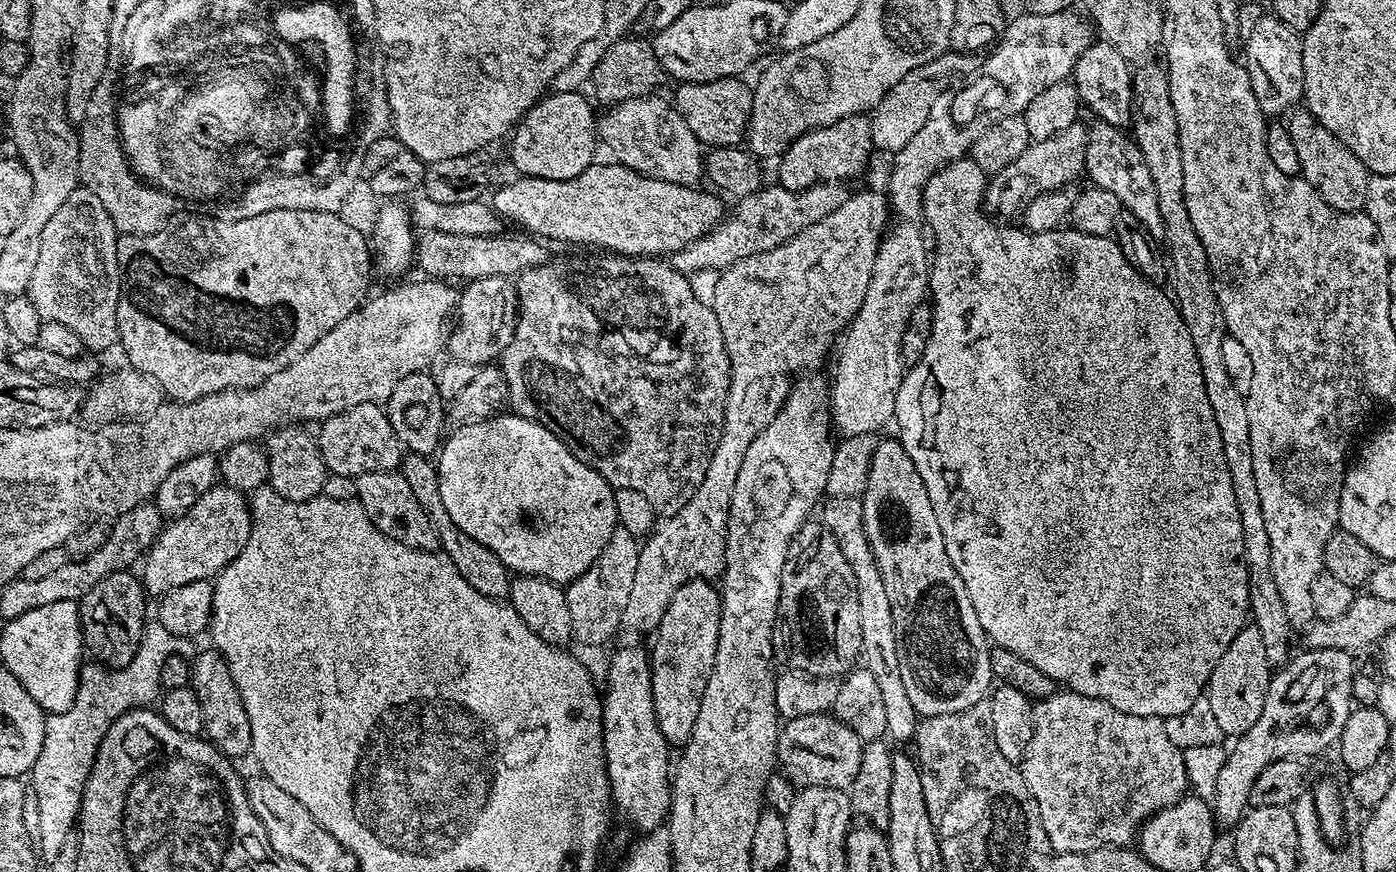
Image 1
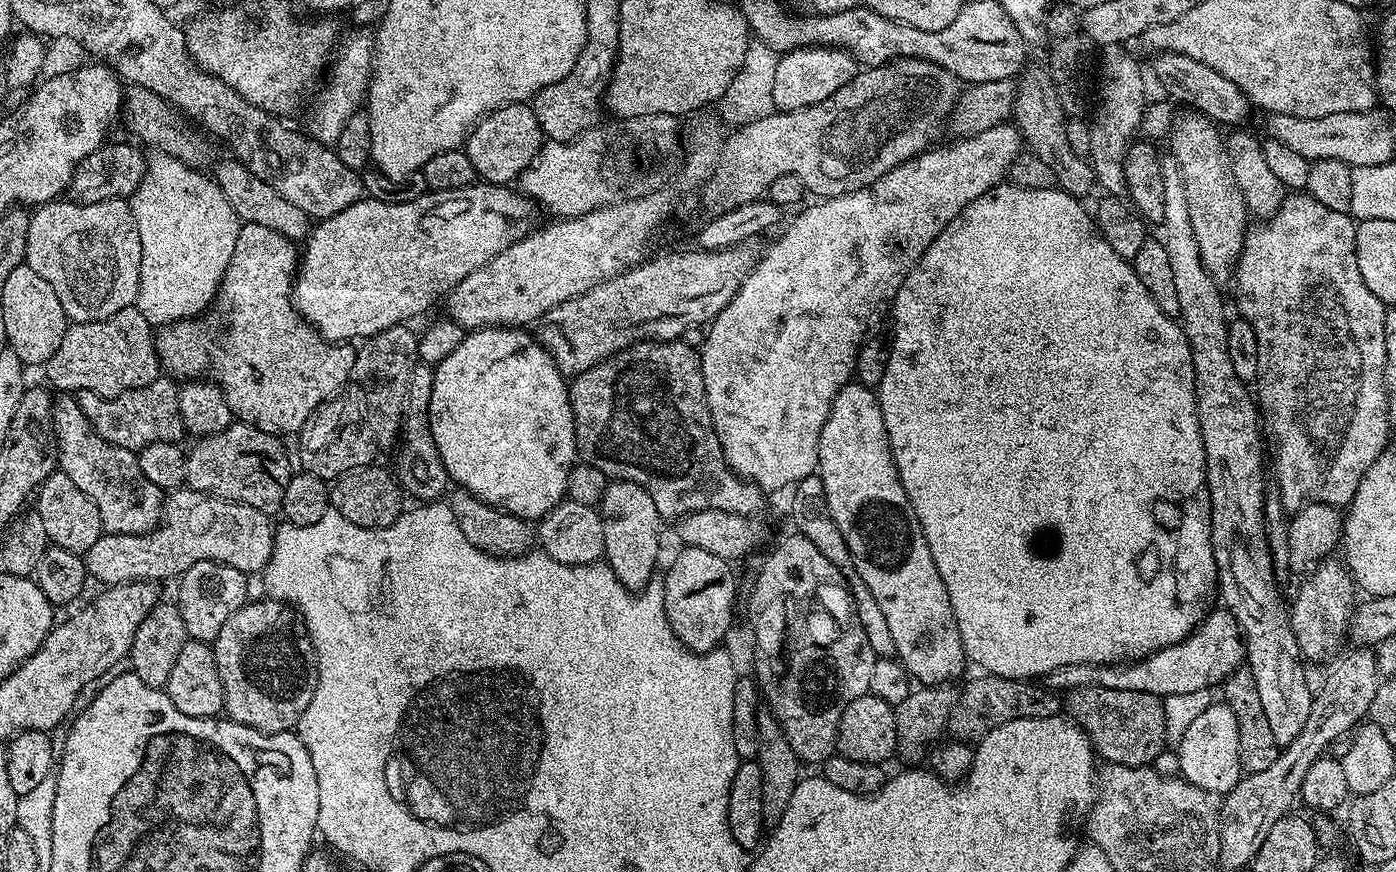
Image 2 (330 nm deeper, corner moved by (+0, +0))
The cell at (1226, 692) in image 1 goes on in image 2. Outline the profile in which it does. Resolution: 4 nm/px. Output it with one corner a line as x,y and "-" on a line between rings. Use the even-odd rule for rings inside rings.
1213,702
1202,711
1183,734
1176,751
1180,760
1180,773
1192,785
1217,796
1224,796
1235,786
1242,775
1240,767
1240,743
1238,742
1238,722
1228,704

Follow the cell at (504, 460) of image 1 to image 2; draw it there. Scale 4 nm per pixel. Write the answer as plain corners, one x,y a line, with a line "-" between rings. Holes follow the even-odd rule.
493,326
477,328
465,334
462,342
458,342
458,350
454,350
454,354
450,354
440,364
435,365
432,374
432,389
430,390
430,406
428,407
430,434
434,438
434,446
438,446
438,454
442,454
442,462
448,471
449,481
453,485
459,486
463,491
474,494
483,504
492,504
495,508
503,508
504,511
523,520
533,522
543,520
550,510
557,508
565,499
570,470
578,460
574,414
568,397
569,387
569,381
560,373
551,354
531,331
520,326

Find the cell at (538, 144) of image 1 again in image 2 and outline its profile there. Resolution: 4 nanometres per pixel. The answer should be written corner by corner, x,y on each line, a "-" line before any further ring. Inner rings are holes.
531,103
507,104
489,112
483,120
476,121
469,131
466,151
474,170
481,181
490,184
511,185
536,160
536,155
544,147
546,137
538,126

